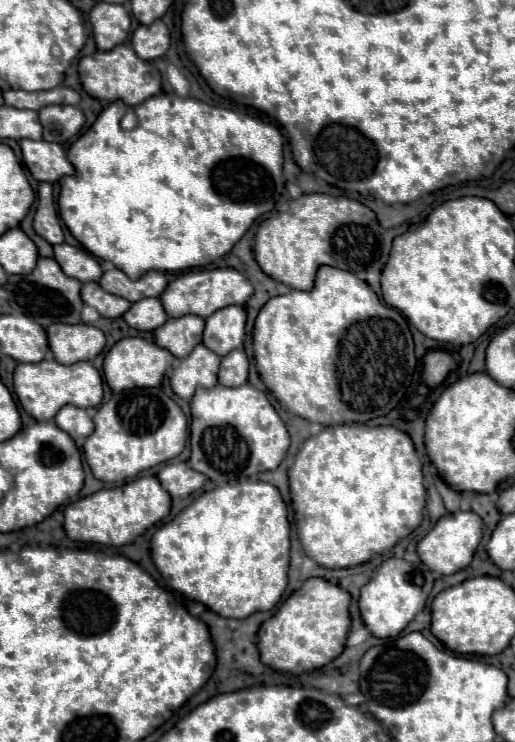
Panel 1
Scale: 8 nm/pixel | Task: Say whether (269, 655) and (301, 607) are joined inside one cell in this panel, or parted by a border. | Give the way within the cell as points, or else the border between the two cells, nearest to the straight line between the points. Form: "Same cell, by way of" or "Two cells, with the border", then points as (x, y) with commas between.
Same cell, by way of (271, 627), (300, 607)

